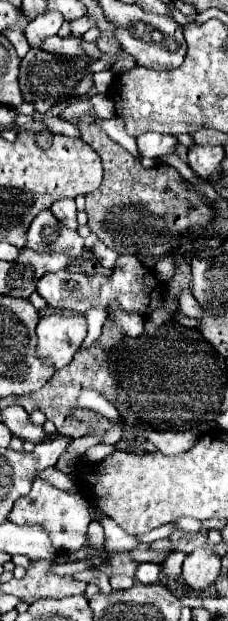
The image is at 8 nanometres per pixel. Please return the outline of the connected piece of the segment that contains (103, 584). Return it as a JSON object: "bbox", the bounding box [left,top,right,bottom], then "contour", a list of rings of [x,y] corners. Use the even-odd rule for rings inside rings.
{"bbox":[73,567,111,593],"contour":[[[89,567],[89,569],[85,569],[85,571],[77,571],[73,577],[75,577],[75,579],[81,579],[81,581],[85,581],[85,583],[97,583],[103,593],[111,593],[109,575],[107,575],[103,569],[99,569],[99,567]]]}

